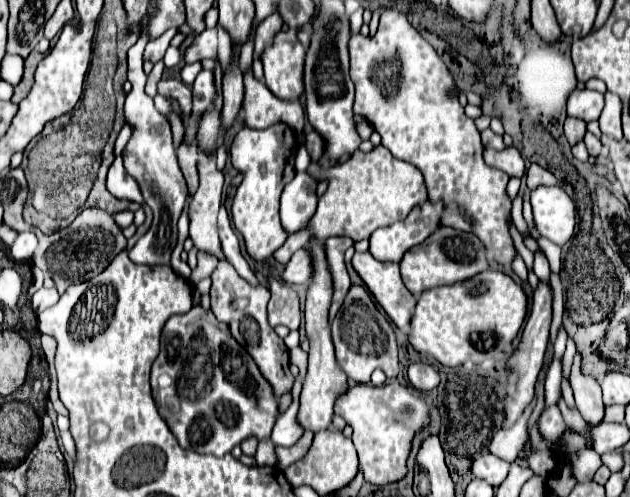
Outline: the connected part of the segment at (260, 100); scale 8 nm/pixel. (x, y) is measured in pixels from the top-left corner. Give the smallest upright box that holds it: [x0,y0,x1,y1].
[237,68,305,132]

